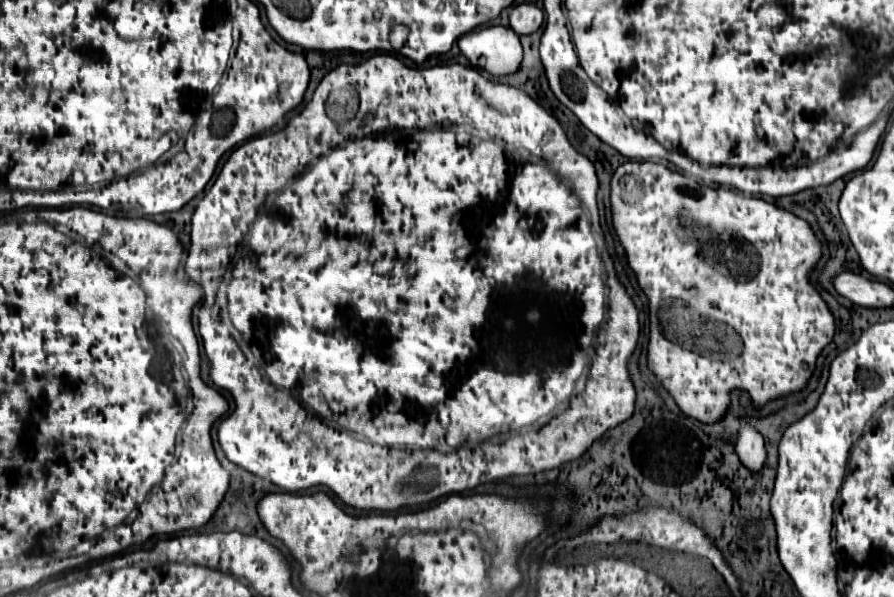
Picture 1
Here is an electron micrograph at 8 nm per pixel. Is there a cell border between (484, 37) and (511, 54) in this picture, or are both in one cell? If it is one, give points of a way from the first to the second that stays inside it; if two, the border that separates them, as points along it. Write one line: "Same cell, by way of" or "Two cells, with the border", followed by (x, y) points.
Same cell, by way of (499, 42)

